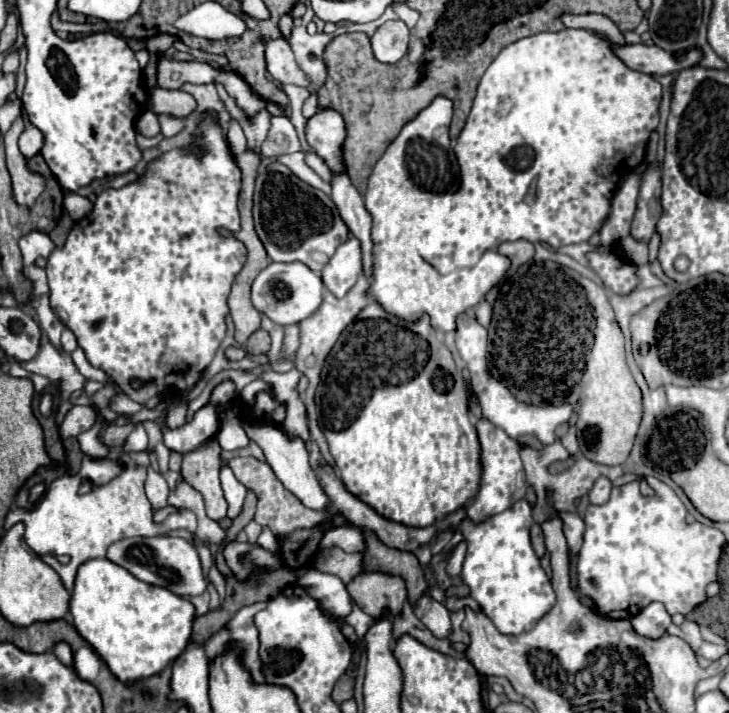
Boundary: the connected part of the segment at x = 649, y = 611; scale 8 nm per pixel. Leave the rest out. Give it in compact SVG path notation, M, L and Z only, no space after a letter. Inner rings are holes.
M651 602L635 618L631 618L631 626L637 634L657 640L667 634L667 628L671 626L671 616L665 606L661 606L661 602Z

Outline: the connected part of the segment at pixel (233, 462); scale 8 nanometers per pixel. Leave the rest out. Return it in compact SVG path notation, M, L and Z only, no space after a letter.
M245 456L245 458L231 458L229 462L229 468L233 470L235 478L245 486L245 488L251 488L257 492L257 512L255 512L255 522L269 528L273 534L277 536L287 536L295 530L303 530L303 528L313 528L313 526L319 526L321 522L325 522L329 518L327 512L315 512L315 510L309 510L303 506L303 502L293 494L293 492L287 492L285 486L279 482L279 478L273 474L271 466L267 462L259 462L257 458L253 456Z

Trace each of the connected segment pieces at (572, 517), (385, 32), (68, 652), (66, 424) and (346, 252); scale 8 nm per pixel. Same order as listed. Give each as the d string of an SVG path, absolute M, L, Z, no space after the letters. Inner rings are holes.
M565 512L563 516L563 534L569 544L569 556L577 556L577 552L583 546L583 534L585 534L585 522L575 512Z
M389 20L371 36L371 48L379 62L395 64L407 54L409 28L401 20Z
M57 642L53 646L53 652L57 654L57 658L61 662L65 662L65 666L73 666L73 650L71 650L71 646L67 642Z
M73 406L63 418L59 434L63 440L67 440L89 430L93 424L95 424L95 410L91 406Z
M351 236L345 244L337 248L333 258L323 268L321 278L333 296L343 298L353 288L359 274L361 274L361 248L357 238Z

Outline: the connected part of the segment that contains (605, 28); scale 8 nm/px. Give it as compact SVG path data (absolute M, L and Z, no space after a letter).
M563 14L561 22L567 28L585 28L585 30L599 32L599 34L607 36L615 44L623 44L625 42L621 30L617 28L617 24L611 18L601 16L601 14Z

